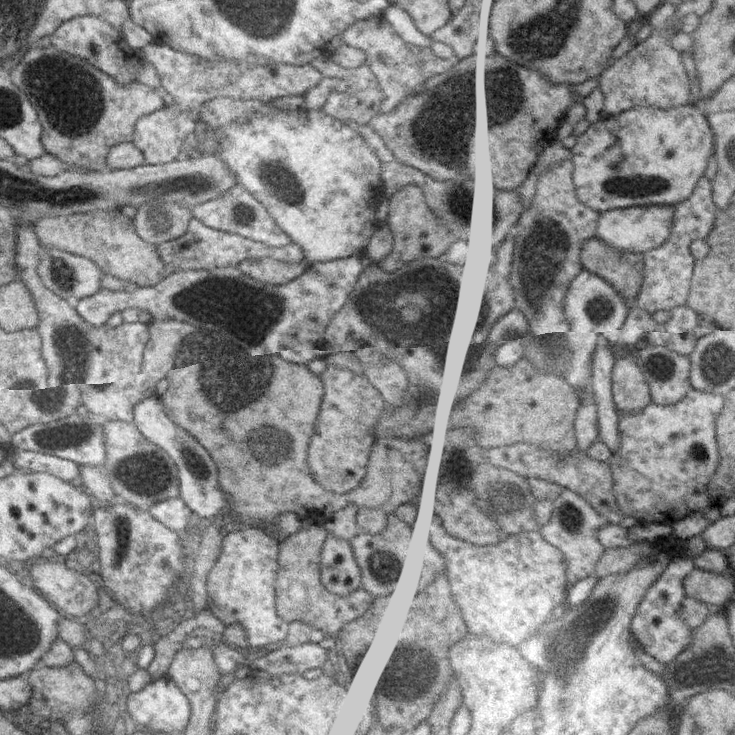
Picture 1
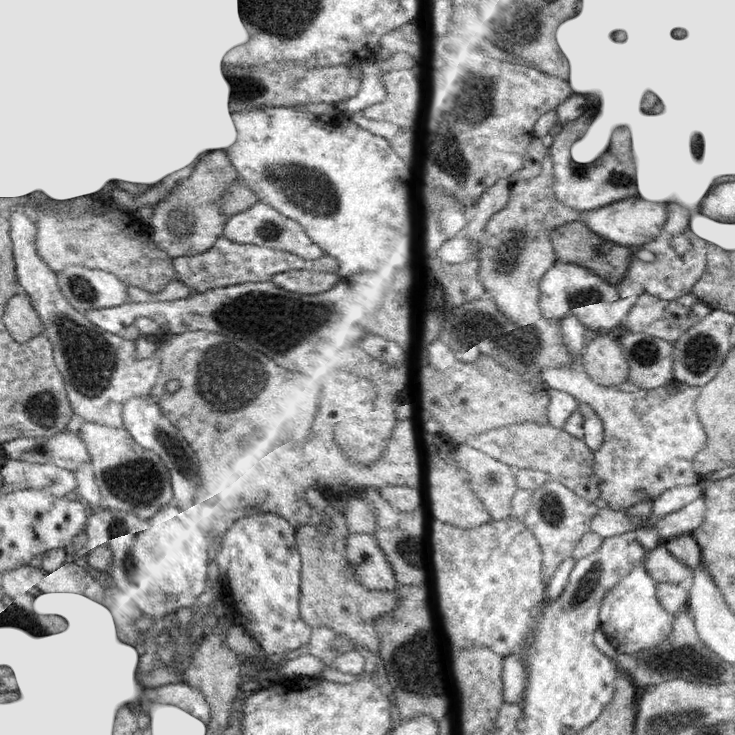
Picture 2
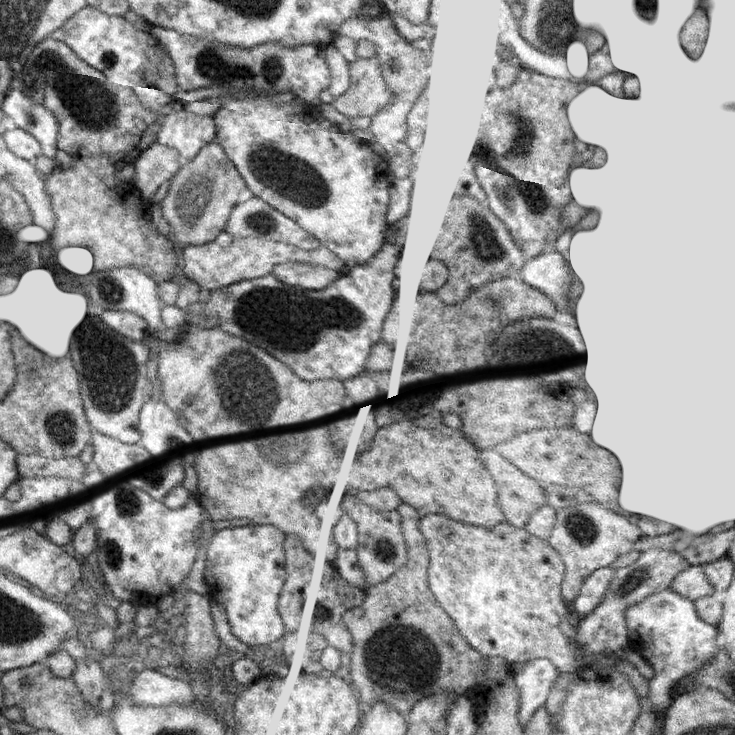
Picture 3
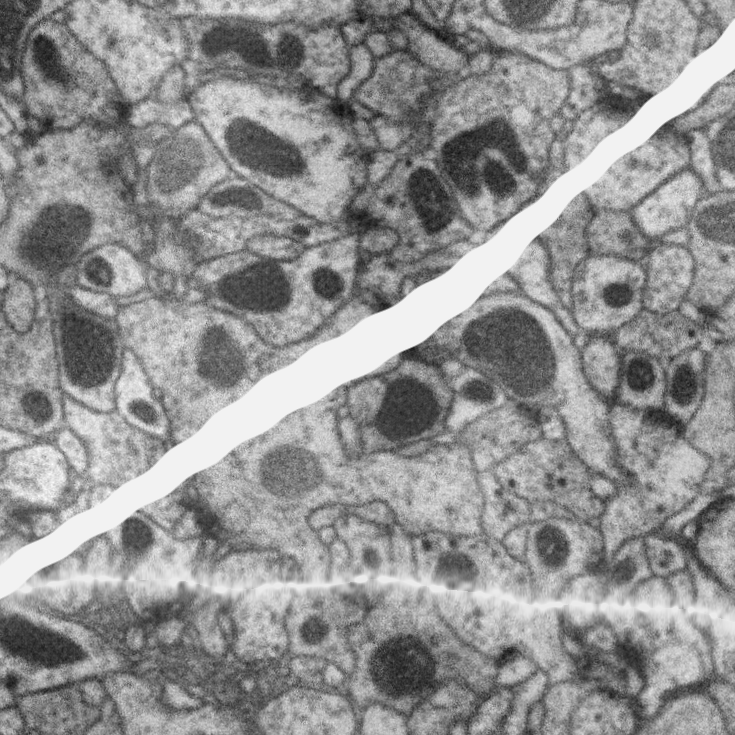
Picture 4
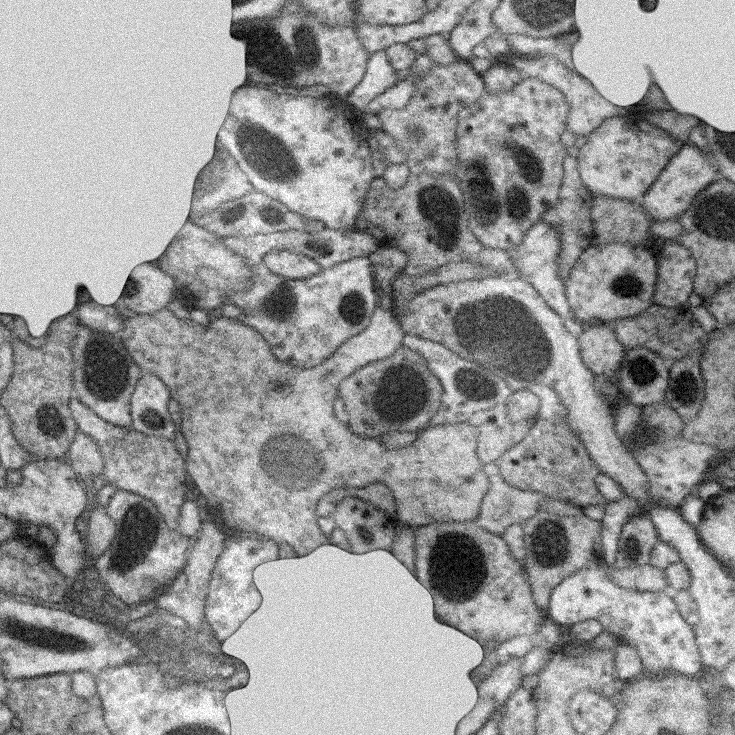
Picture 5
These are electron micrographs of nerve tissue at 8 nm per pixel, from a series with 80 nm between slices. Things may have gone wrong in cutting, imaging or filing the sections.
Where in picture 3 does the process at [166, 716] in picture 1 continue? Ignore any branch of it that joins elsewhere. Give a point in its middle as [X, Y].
[150, 687]

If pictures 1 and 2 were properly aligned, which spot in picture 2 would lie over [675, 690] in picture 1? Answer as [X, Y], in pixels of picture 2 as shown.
[640, 680]

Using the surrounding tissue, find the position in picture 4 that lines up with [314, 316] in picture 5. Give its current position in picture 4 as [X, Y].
[293, 296]

